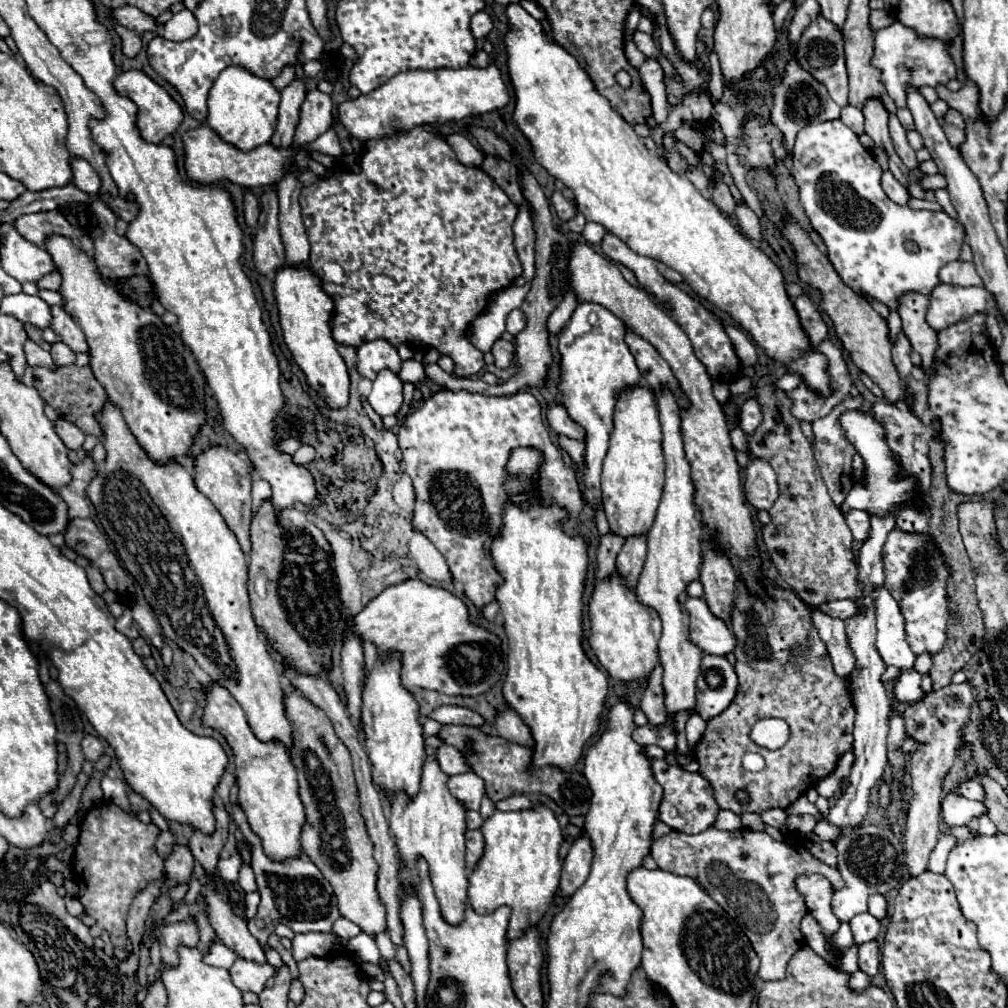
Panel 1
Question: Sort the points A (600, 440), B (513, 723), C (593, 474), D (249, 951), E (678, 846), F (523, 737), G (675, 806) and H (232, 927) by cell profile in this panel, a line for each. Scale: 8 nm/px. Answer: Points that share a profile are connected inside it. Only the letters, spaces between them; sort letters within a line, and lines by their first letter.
A C
B F
D H
E
G

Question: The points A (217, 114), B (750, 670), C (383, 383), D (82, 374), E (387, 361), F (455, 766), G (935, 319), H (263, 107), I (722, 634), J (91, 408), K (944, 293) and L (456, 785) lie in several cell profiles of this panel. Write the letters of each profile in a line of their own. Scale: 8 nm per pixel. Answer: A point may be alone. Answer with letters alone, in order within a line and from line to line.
A H
B
C
D J
E
F
G K
I
L

